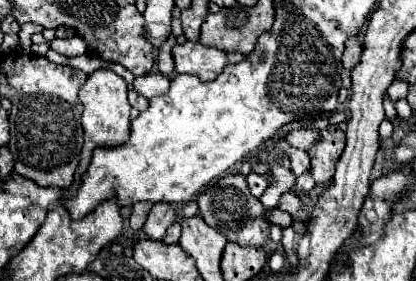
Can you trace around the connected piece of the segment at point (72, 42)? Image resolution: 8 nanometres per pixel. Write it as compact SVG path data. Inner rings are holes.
M67 37L67 39L53 39L51 49L65 55L65 57L77 57L87 51L87 45L79 37Z

